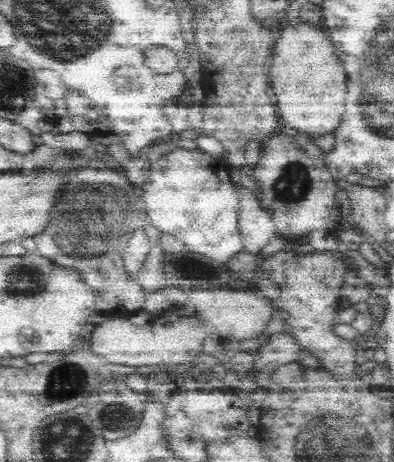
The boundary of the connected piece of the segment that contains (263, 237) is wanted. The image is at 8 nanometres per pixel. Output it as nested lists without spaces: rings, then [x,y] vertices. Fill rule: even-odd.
[[[238,187],[241,194],[242,212],[240,215],[240,232],[243,236],[243,245],[245,246],[245,252],[254,254],[261,258],[261,254],[265,248],[268,248],[270,242],[274,238],[278,238],[278,232],[276,232],[276,225],[271,216],[263,210],[258,198],[254,198],[253,194],[246,188]]]

